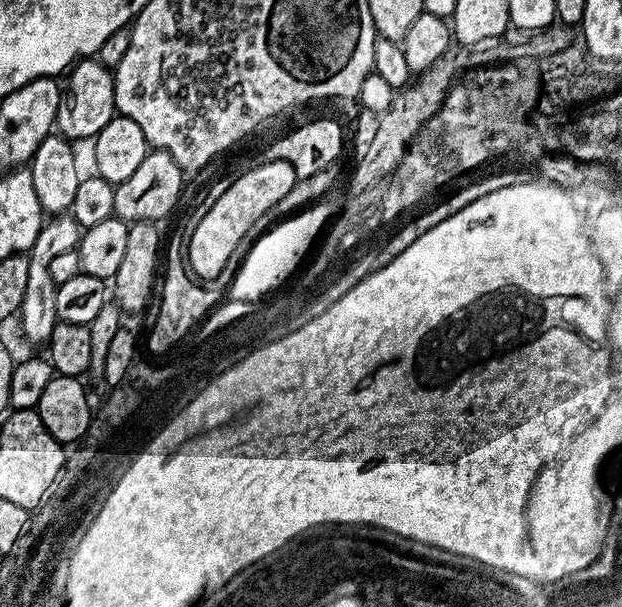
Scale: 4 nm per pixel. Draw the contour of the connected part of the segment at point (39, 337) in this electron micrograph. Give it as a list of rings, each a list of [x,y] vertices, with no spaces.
[[[57,215],[46,220],[39,231],[39,239],[35,239],[33,246],[29,248],[29,272],[25,297],[19,312],[19,320],[23,325],[26,337],[33,343],[44,344],[48,342],[51,331],[57,324],[57,312],[55,311],[55,295],[58,284],[51,277],[49,267],[51,259],[58,258],[64,252],[76,250],[77,243],[81,239],[83,229],[72,216]]]

